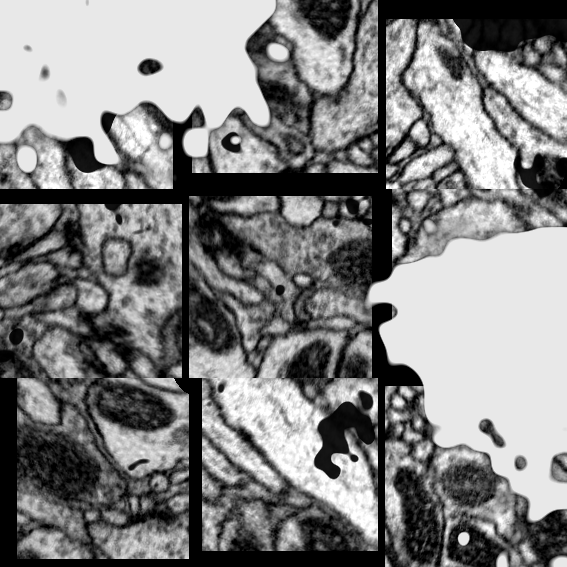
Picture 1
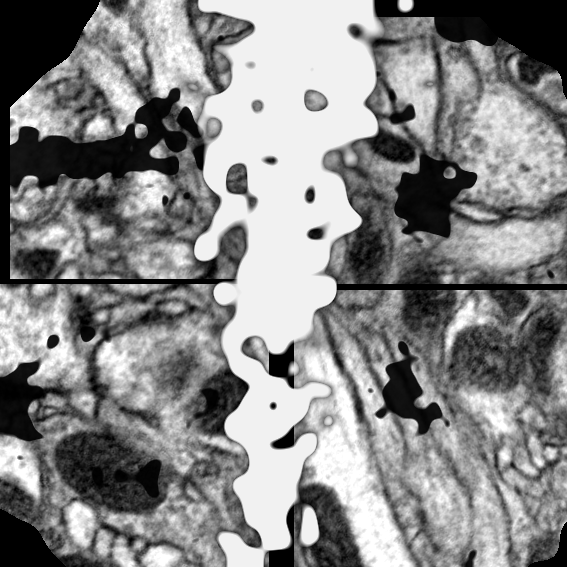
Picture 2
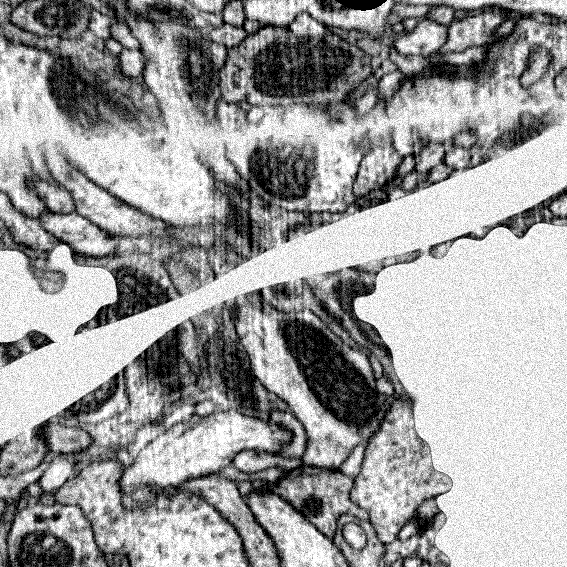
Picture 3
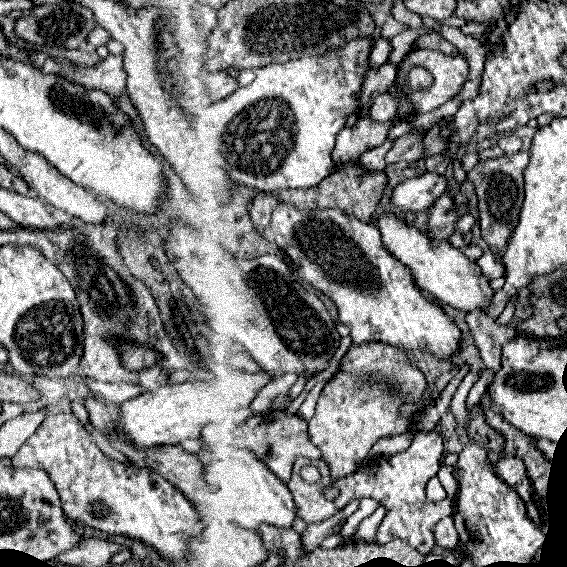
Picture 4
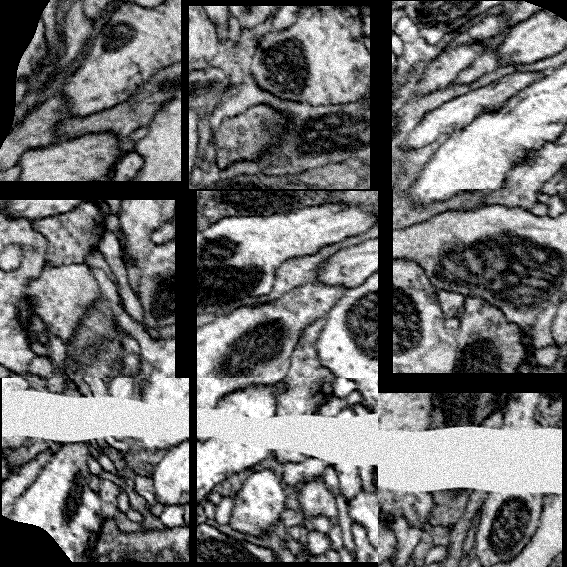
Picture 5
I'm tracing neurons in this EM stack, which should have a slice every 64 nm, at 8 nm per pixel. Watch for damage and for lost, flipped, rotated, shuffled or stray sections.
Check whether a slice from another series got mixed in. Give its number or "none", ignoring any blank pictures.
none

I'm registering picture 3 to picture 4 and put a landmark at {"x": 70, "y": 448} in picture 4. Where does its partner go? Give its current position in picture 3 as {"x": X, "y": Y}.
{"x": 106, "y": 485}

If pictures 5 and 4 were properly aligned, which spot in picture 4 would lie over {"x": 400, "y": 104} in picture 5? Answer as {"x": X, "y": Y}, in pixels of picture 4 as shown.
{"x": 48, "y": 224}

